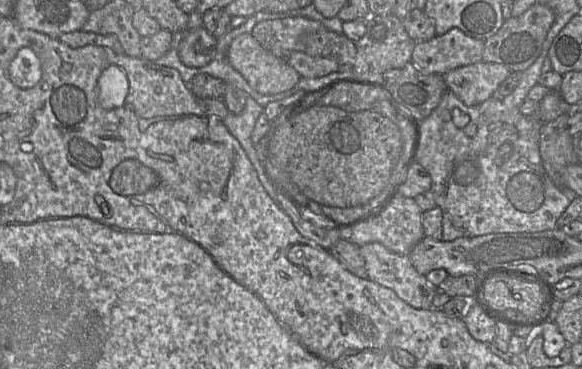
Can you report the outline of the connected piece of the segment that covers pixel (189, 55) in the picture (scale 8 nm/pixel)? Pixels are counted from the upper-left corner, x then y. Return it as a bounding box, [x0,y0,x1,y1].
[178,25,218,67]

